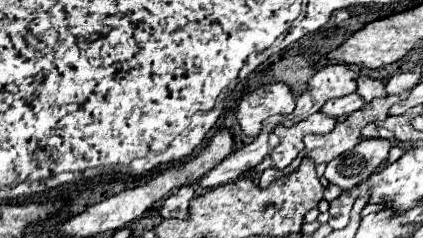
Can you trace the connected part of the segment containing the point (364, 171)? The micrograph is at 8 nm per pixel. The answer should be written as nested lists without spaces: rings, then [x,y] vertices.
[[[363,139],[355,149],[329,161],[325,177],[341,189],[351,189],[387,163],[389,149],[391,143],[387,139]]]

